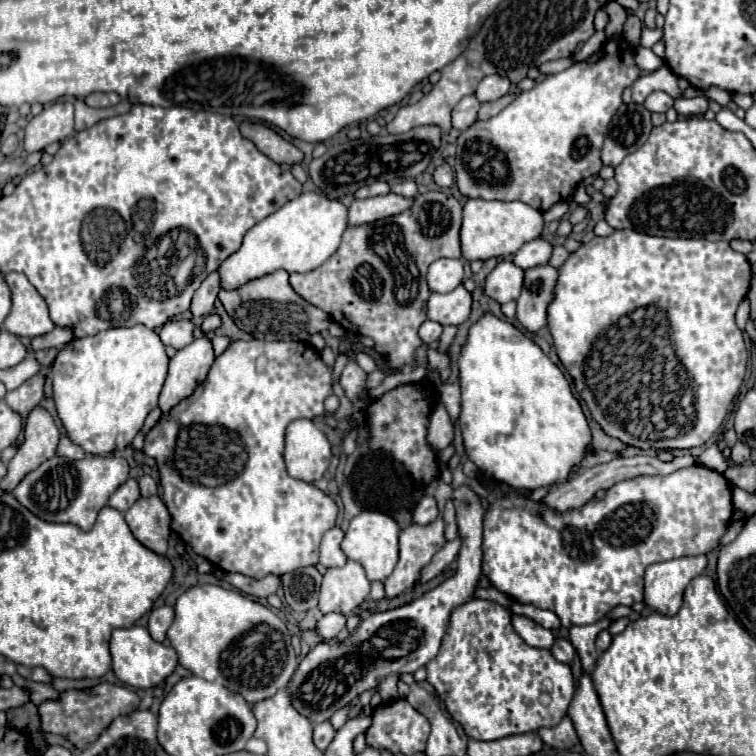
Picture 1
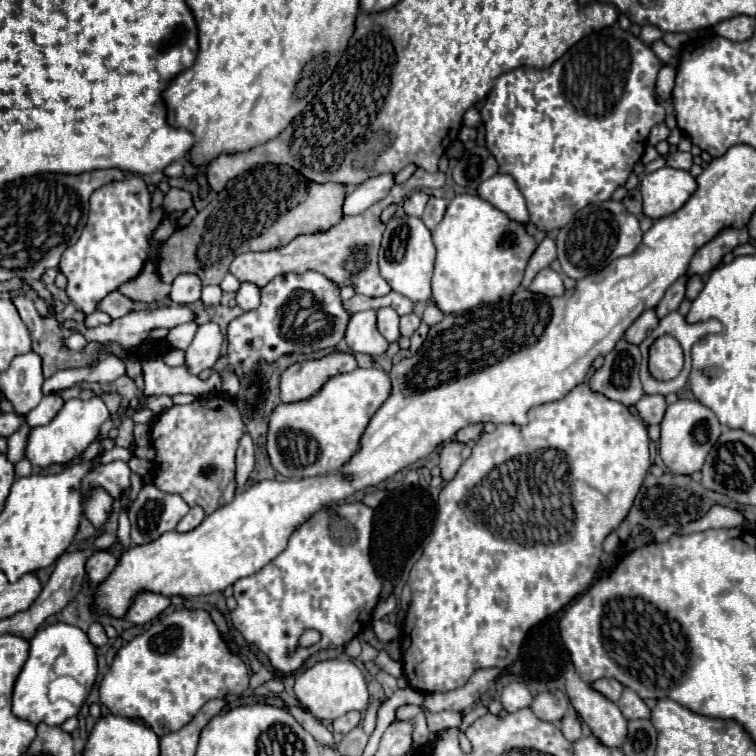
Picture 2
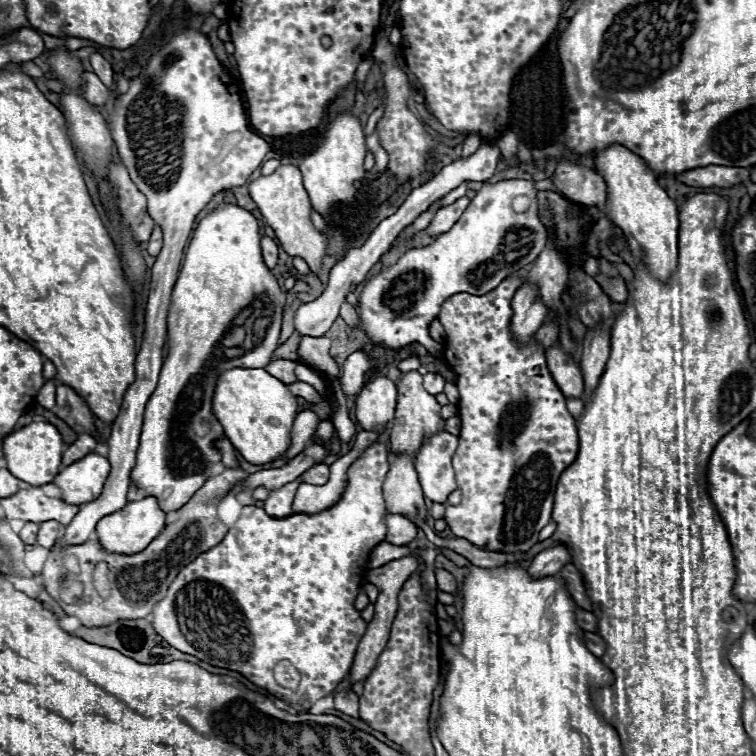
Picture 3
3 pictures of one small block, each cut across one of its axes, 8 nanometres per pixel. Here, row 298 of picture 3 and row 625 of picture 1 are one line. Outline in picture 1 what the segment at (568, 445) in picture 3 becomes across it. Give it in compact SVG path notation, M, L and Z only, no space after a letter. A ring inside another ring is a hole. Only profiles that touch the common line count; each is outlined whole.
M468 600L454 608L436 658L426 665L427 681L444 700L448 712L462 724L468 738L498 740L512 734L536 732L542 726L556 726L568 712L574 696L574 676L568 664L560 664L548 650L528 646L512 628L510 612L490 600Z

